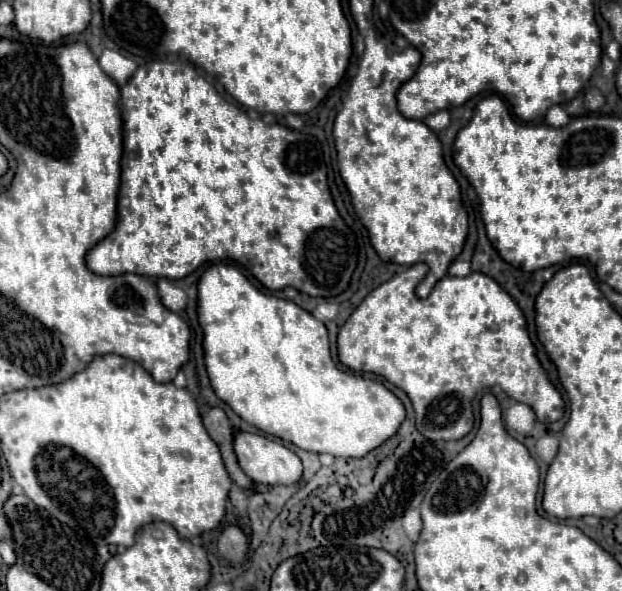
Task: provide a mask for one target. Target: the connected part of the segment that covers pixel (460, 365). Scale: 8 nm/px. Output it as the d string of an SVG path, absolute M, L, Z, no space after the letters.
M415 263L409 271L371 291L353 311L339 331L339 361L353 371L383 375L403 389L415 409L417 429L427 439L461 439L473 429L473 399L483 389L499 385L509 397L529 405L541 423L555 423L565 415L565 401L553 387L547 371L537 359L537 349L529 337L527 321L511 295L491 277L471 273L467 277L443 277L427 299L415 295L415 287L425 277L425 263Z

